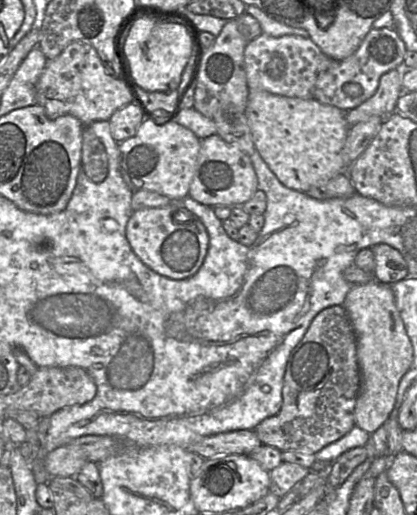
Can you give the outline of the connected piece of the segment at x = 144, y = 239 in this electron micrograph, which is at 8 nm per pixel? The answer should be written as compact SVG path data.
M182 201L133 211L126 226L126 237L143 264L160 275L176 280L196 274L209 248L209 235L204 224L182 205Z

